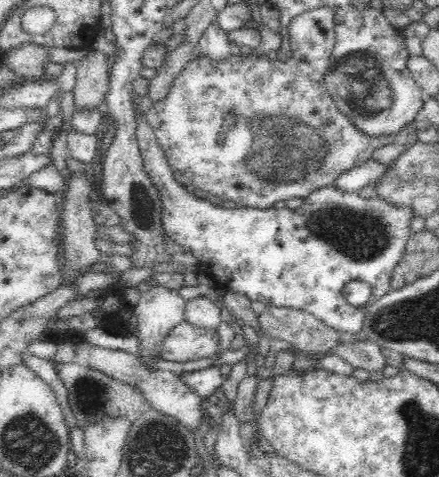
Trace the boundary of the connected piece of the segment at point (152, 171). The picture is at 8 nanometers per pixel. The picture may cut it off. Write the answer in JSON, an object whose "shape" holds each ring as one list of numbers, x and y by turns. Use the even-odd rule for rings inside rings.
{"shape":[[138,101,135,106,136,138,144,170,161,196,163,229,175,243,179,243,195,256,198,260,197,271,211,276,215,287,223,291,244,293,251,301,262,301,267,305,306,311,337,331,353,335,362,331,368,307,390,290,393,269,404,255,410,236,409,225,413,219,411,208,393,206,375,195,361,198,357,192,341,192,335,186,322,187,309,193,304,197,302,205,294,210,287,206,283,209,270,207,260,210,213,205,205,198,197,198,195,194,187,192,175,180,167,158,149,126,147,113,140,113,137,104],[355,279,361,279,371,285,372,294,365,307,353,307,341,296,343,285]]}

